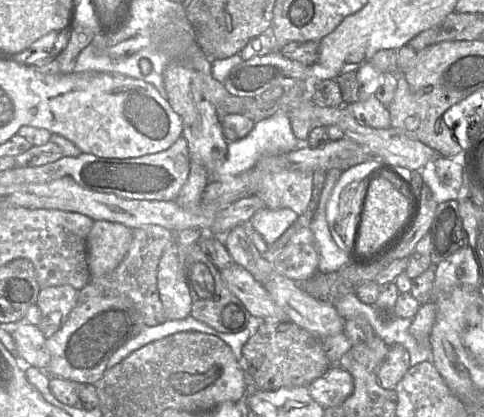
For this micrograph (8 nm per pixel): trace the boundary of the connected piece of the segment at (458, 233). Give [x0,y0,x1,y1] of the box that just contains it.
[430,200,468,265]

